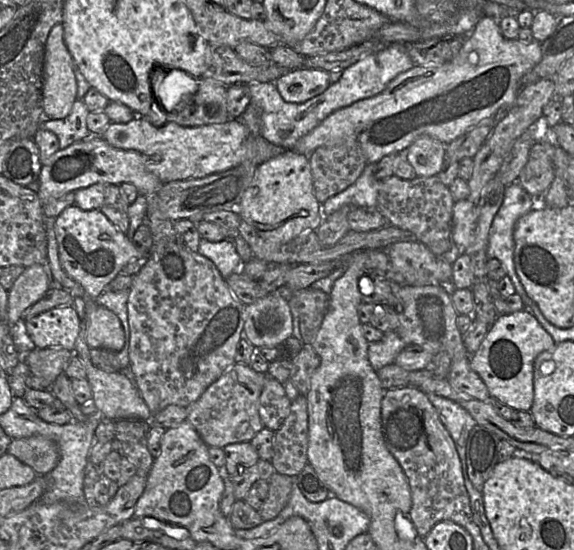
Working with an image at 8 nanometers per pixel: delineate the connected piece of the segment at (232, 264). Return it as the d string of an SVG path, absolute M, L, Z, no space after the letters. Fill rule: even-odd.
M201 238L198 253L210 259L224 279L233 273L242 273L244 261L237 253L233 240L224 239L219 242L209 242Z

